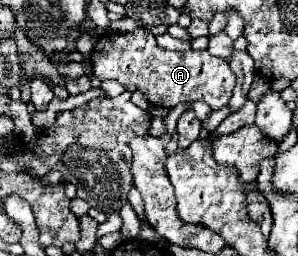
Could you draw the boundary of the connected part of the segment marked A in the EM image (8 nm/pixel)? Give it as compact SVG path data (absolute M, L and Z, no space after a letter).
M137 27L131 33L103 33L89 53L89 59L93 63L93 75L99 81L115 79L119 83L131 83L149 99L149 103L167 109L189 101L203 101L211 109L221 109L229 103L235 87L235 75L225 59L211 55L207 49L189 49L183 53L163 49L157 45L155 35L143 27Z

